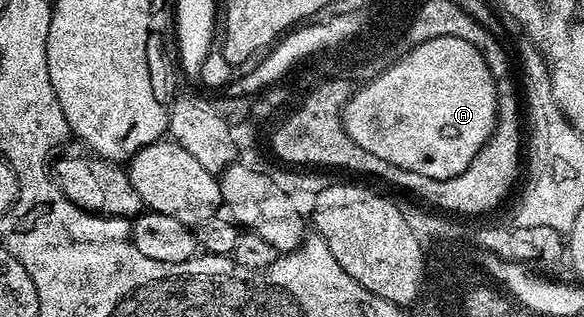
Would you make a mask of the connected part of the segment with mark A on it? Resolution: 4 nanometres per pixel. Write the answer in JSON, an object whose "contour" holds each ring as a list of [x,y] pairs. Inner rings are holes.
{"contour":[[[441,37],[431,39],[429,42],[416,45],[415,48],[408,48],[404,57],[400,56],[393,65],[380,74],[366,82],[362,87],[356,88],[355,94],[347,100],[347,105],[343,108],[343,126],[347,134],[357,143],[357,147],[365,147],[365,151],[370,151],[380,159],[389,159],[393,166],[404,168],[407,173],[416,173],[421,176],[428,176],[429,179],[438,181],[453,179],[457,175],[464,173],[473,163],[473,159],[486,147],[487,141],[495,133],[495,120],[497,119],[497,107],[499,106],[499,96],[495,86],[495,76],[491,74],[491,68],[487,65],[487,60],[473,47],[473,43],[465,43],[465,39],[460,37]]]}

